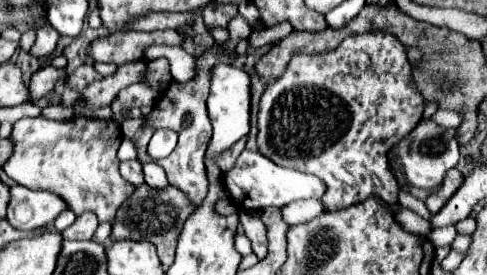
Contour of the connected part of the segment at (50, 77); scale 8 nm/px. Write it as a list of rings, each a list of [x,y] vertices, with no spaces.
[[[43,66],[31,76],[29,82],[29,102],[37,102],[39,98],[47,96],[55,84],[65,84],[65,70],[63,68],[53,68],[53,66]]]

